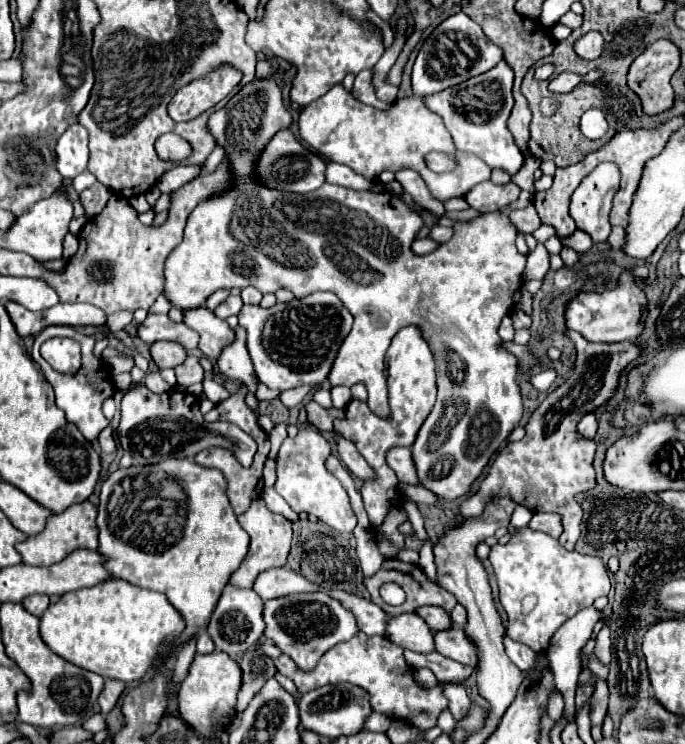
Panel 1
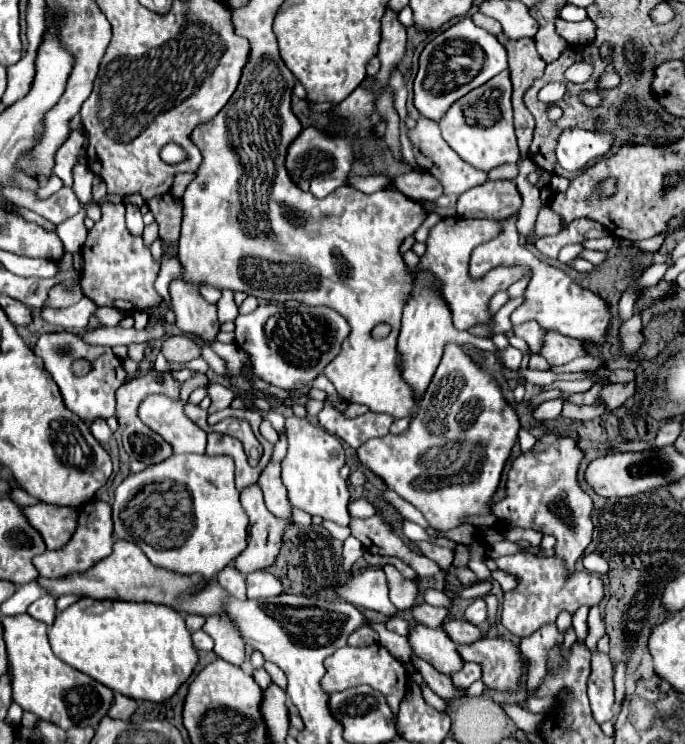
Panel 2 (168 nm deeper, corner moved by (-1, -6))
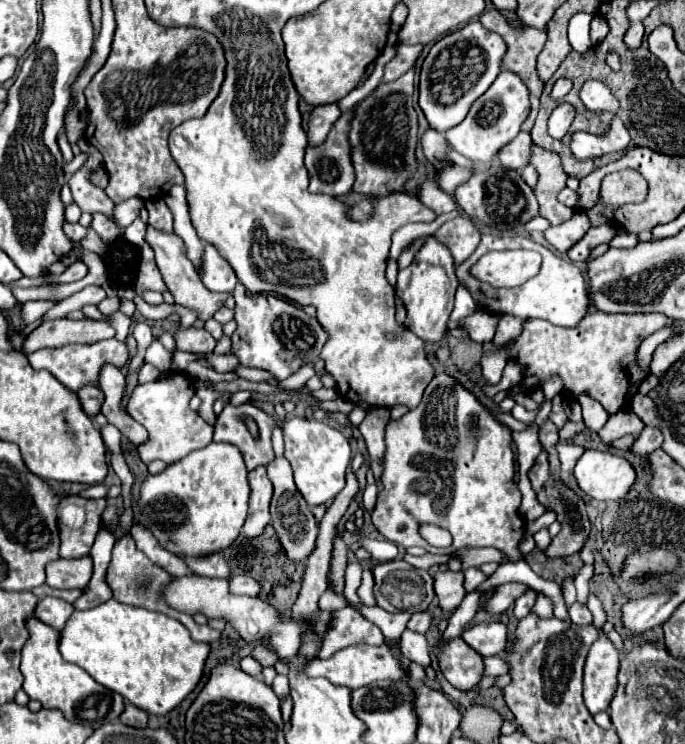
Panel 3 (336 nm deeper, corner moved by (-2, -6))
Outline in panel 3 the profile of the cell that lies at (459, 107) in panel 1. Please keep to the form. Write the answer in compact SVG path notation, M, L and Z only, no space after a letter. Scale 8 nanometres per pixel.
M503 69L497 75L497 81L493 81L493 85L485 91L485 95L481 95L473 103L469 115L459 125L449 129L445 133L445 137L457 153L465 155L473 163L489 167L495 153L503 145L507 145L509 141L513 141L517 137L517 133L521 131L521 123L527 119L527 115L529 115L529 89L527 89L527 85L515 73Z

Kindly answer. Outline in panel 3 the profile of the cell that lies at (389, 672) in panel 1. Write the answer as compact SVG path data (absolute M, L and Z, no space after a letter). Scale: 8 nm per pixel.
M351 645L351 647L345 647L345 649L339 649L331 659L327 661L319 661L319 659L313 659L305 665L303 673L307 677L327 677L331 683L335 685L345 685L349 689L357 689L357 687L363 687L363 685L369 685L377 679L401 679L403 677L403 671L399 667L399 663L393 659L391 651L387 645L381 645L381 647L371 647L371 645Z

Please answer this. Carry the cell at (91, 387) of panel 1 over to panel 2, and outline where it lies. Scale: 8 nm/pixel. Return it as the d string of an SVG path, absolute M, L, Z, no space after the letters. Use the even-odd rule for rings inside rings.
M62 331L62 333L46 333L40 335L34 353L44 361L46 371L52 375L56 385L60 387L66 409L76 413L84 423L92 423L96 419L108 419L116 411L116 389L126 383L126 373L122 367L122 359L118 359L110 347L102 345L84 345L80 335ZM58 347L70 347L68 355L60 355Z

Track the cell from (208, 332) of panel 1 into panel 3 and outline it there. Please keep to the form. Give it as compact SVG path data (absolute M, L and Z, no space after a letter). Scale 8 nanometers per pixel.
M147 225L147 235L145 235L145 241L151 245L151 249L155 251L155 263L163 275L163 281L167 285L167 289L173 293L175 297L175 303L181 303L189 309L195 309L199 311L199 319L201 321L207 321L209 317L213 317L213 313L223 305L223 299L229 297L229 293L213 293L209 289L205 289L205 285L201 283L199 279L199 273L197 269L193 267L193 263L187 259L187 253L185 253L185 243L179 235L175 233L165 233L165 231L159 231L159 229L153 229L151 225Z

